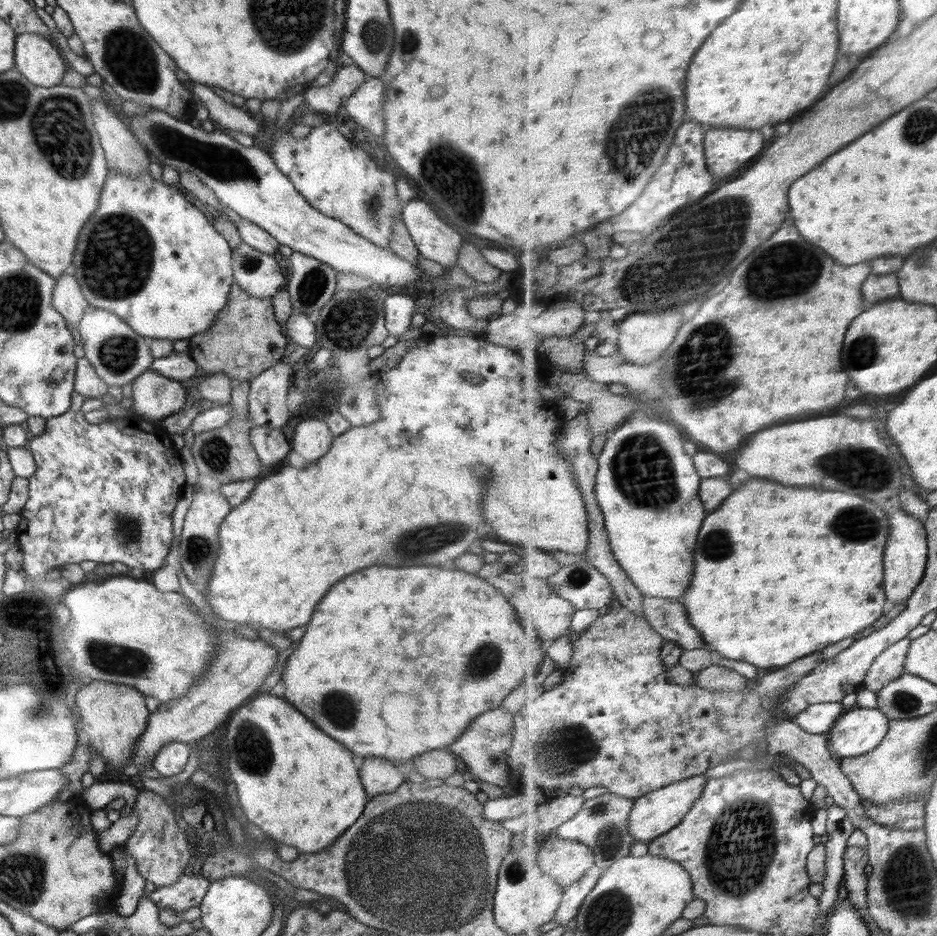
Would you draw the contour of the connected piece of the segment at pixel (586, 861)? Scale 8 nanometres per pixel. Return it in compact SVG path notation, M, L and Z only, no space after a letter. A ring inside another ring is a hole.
M552 836L540 843L541 867L548 875L555 876L564 888L581 881L597 865L597 855L593 848L577 840Z

